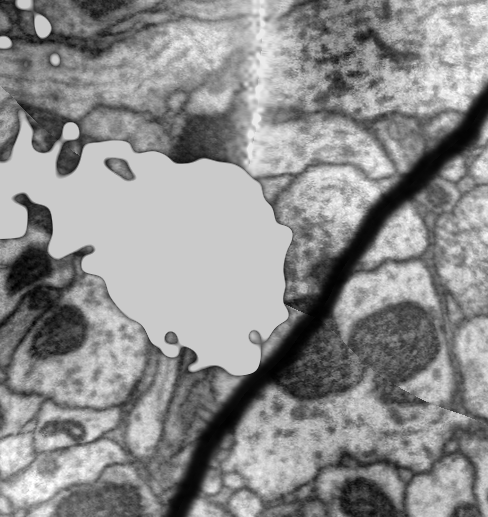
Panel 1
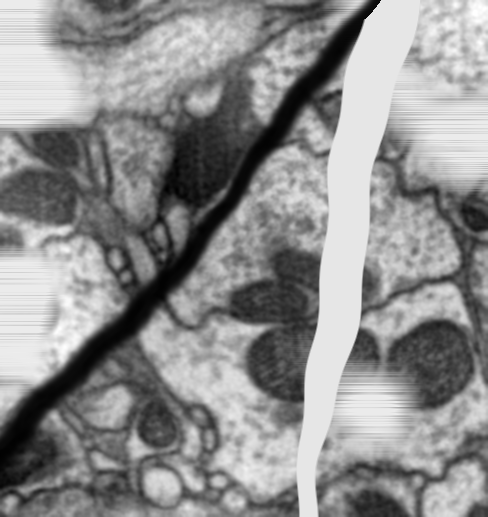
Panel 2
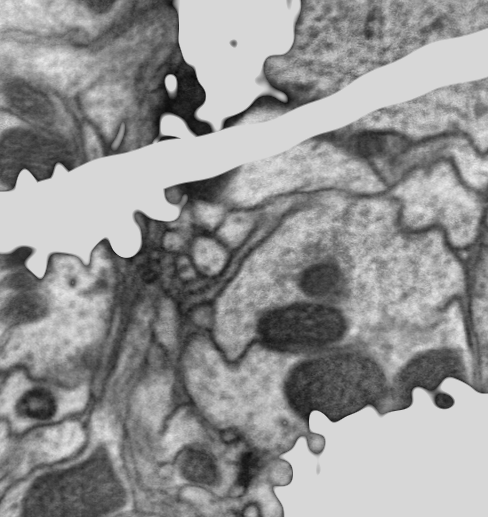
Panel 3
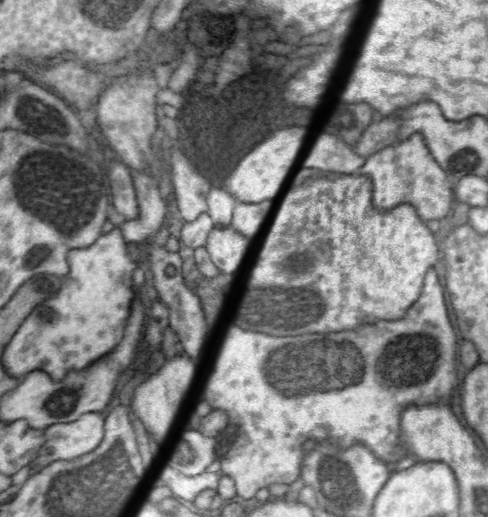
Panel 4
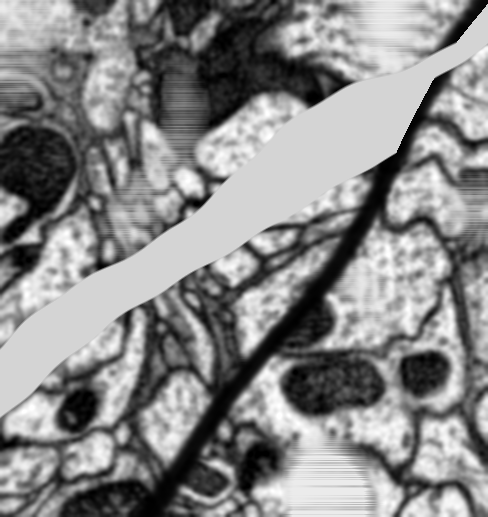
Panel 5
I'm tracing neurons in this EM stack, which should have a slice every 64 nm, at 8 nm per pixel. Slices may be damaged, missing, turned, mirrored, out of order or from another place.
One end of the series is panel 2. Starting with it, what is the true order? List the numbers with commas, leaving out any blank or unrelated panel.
2, 1, 3, 4, 5

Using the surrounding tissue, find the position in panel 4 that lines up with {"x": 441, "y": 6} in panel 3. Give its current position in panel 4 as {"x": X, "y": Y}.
{"x": 428, "y": 17}

